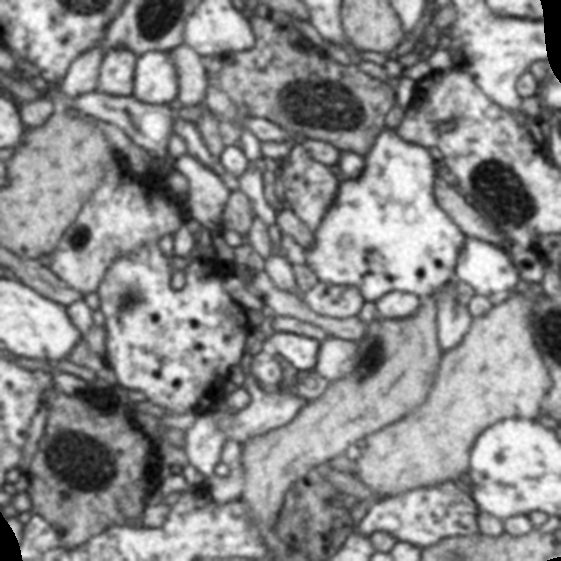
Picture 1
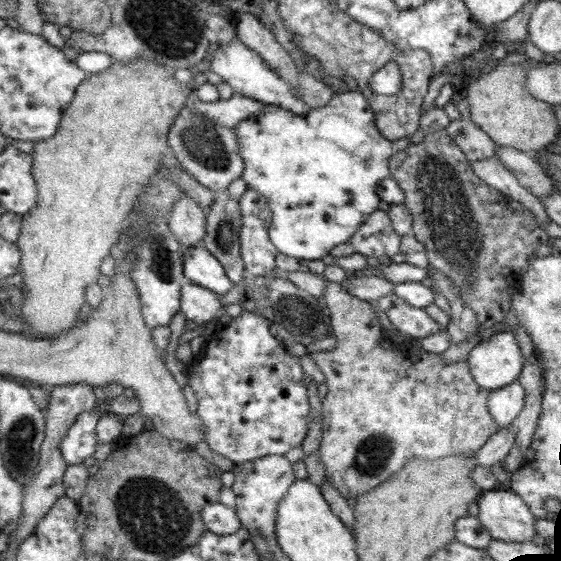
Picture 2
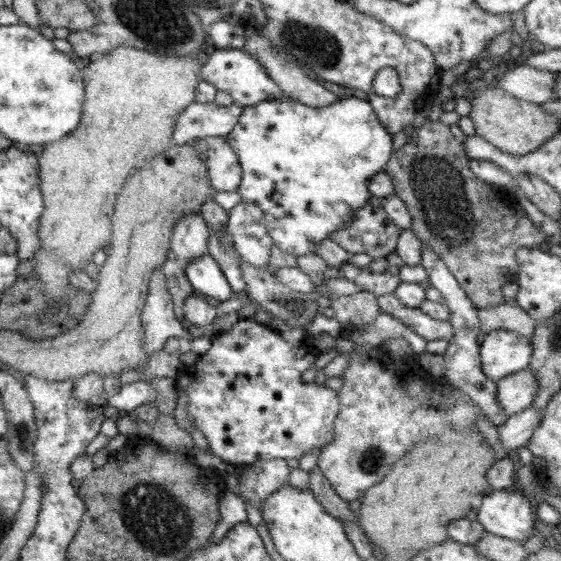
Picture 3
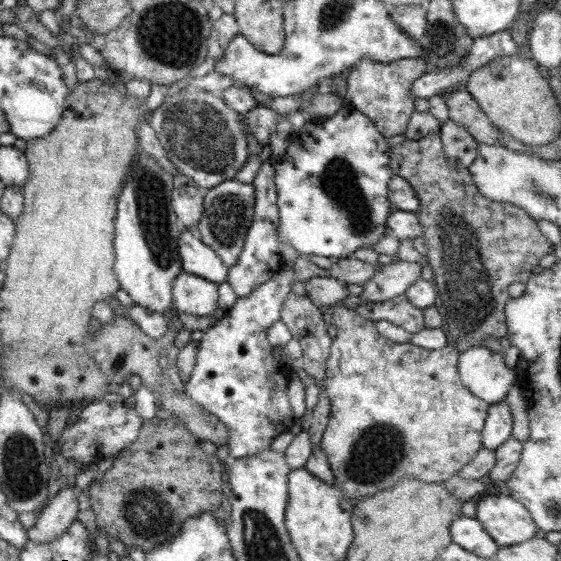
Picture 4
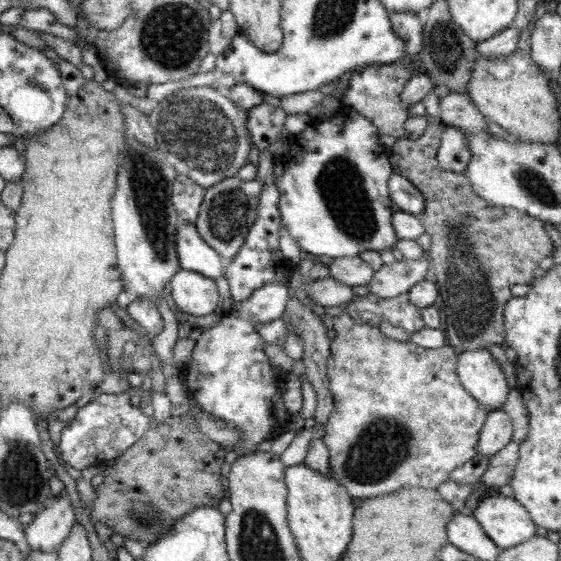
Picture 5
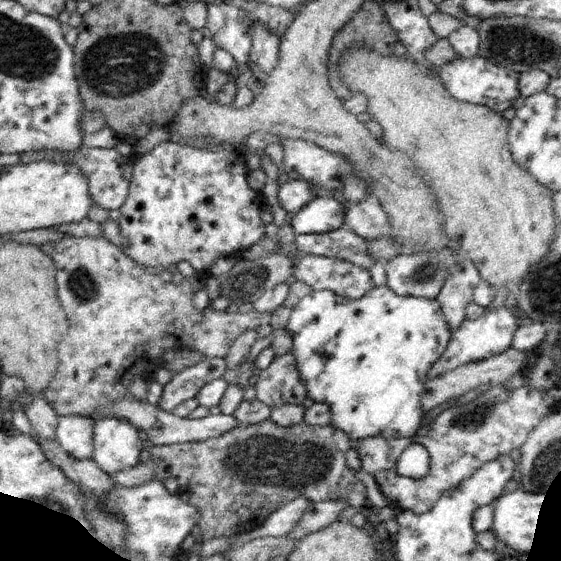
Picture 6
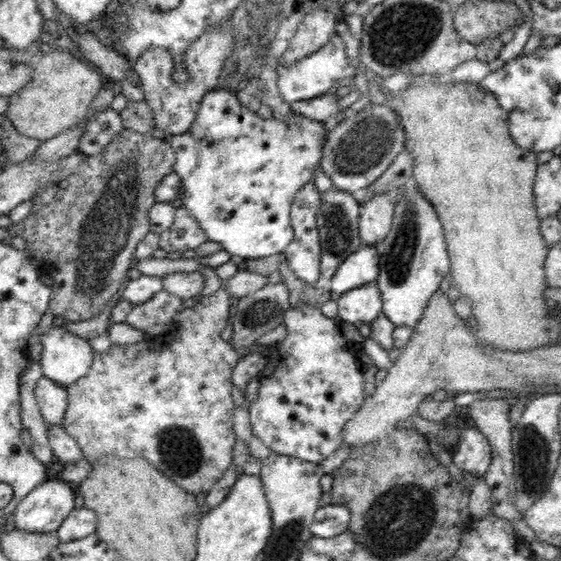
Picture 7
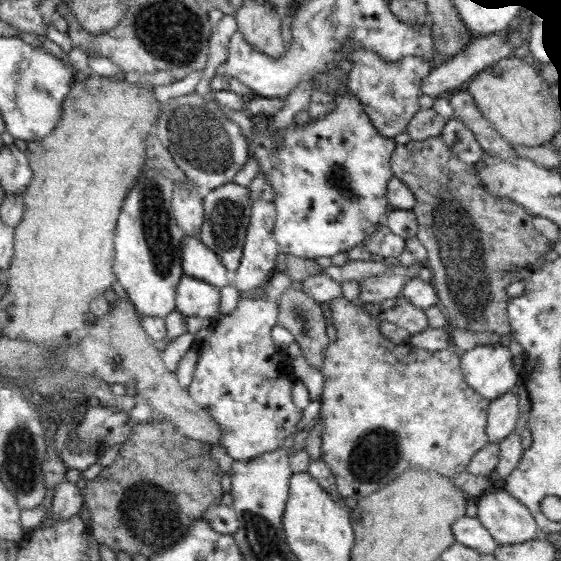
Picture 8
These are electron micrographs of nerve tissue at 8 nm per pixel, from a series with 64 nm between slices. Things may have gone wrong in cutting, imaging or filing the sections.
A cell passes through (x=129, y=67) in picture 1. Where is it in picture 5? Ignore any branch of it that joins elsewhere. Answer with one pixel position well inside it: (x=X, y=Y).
(x=496, y=434)

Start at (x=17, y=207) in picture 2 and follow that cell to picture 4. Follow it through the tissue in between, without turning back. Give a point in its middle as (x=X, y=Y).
(x=9, y=165)

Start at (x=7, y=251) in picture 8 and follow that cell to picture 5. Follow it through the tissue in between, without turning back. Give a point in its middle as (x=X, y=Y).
(x=0, y=221)

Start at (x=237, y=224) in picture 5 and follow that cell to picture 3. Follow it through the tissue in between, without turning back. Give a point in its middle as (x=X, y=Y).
(x=221, y=248)

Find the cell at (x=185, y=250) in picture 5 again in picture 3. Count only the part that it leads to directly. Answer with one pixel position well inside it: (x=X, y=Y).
(x=203, y=274)

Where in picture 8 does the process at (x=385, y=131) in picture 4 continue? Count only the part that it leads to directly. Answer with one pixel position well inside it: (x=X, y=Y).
(x=389, y=94)

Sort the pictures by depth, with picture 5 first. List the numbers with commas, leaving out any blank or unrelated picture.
5, 4, 8, 7, 2, 6, 3, 1

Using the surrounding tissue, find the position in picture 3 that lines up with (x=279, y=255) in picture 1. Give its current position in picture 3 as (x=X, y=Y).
(x=305, y=275)

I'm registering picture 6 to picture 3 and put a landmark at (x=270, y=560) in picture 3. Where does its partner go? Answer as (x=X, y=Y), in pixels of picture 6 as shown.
(x=33, y=150)

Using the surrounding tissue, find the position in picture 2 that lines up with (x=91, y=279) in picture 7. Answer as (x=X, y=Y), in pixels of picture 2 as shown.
(x=469, y=287)

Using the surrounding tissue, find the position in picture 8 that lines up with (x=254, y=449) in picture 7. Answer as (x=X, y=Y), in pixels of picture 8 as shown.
(x=299, y=450)

